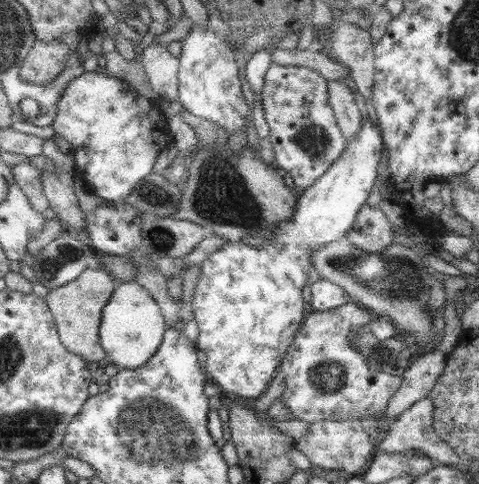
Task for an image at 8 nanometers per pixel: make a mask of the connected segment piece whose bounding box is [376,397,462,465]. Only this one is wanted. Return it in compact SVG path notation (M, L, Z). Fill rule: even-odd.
M428 397L415 402L408 410L404 411L398 420L390 426L390 432L380 438L376 445L376 451L382 450L388 454L396 452L417 452L428 456L433 462L440 464L461 464L462 461L456 453L443 440L438 438L433 427L434 424L434 402Z

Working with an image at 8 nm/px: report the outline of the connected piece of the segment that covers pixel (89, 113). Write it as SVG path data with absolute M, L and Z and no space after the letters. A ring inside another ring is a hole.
M87 72L68 86L59 103L59 114L53 124L56 133L75 149L80 175L97 196L112 202L126 201L136 186L154 172L158 158L170 145L175 145L169 118L163 113L159 102L148 100L130 82L117 75Z

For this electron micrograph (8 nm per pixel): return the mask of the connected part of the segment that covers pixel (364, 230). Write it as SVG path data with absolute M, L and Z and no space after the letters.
M364 204L346 238L373 257L374 254L384 253L385 248L395 242L392 229L388 218L379 208Z

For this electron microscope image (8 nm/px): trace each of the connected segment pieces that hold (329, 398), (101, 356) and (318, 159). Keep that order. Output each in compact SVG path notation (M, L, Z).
M354 302L328 312L308 310L278 368L278 372L286 378L286 388L279 400L292 414L291 420L311 423L328 419L378 418L385 412L402 378L372 369L350 339L350 334L369 326L374 317L364 305Z
M87 268L76 280L51 289L46 296L58 322L63 343L73 354L83 356L88 362L100 363L109 357L102 342L101 327L104 310L110 304L118 286L118 280L110 271Z
M271 63L265 75L262 104L270 128L268 140L276 153L274 166L283 168L293 188L303 192L342 157L348 144L330 107L326 80L304 66Z

